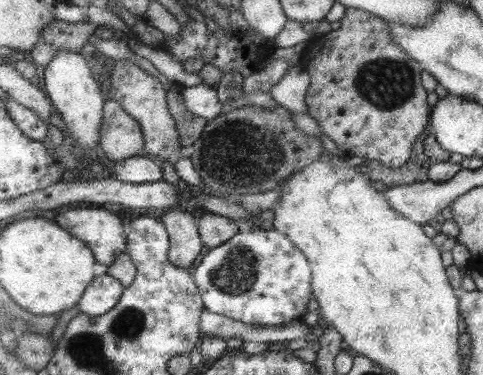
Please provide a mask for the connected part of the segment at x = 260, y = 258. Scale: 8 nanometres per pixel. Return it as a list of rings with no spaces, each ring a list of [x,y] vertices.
[[[240,228],[229,240],[209,249],[191,271],[204,310],[243,324],[279,327],[305,312],[311,298],[308,259],[276,229]]]

